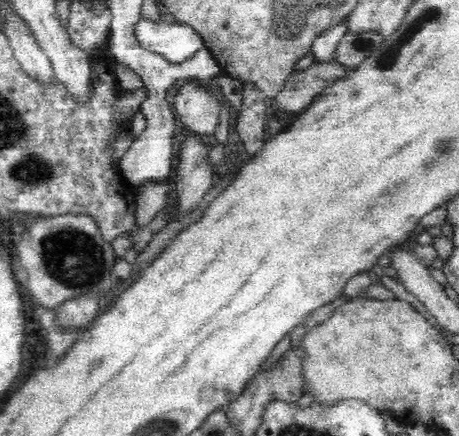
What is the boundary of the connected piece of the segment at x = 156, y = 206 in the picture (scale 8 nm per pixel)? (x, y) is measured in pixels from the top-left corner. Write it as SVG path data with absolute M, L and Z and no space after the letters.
M146 182L136 193L136 221L145 225L162 207L166 198L165 182Z

